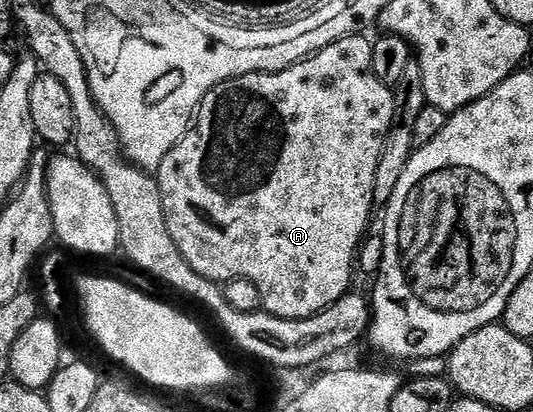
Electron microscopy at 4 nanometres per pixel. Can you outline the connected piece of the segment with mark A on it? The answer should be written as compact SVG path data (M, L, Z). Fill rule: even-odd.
M355 32L346 38L328 44L328 48L318 50L302 62L275 74L245 74L228 80L204 96L202 105L189 130L179 142L170 147L164 160L156 168L160 200L164 204L164 220L168 224L168 236L176 240L180 256L200 276L215 284L231 282L233 278L252 280L260 288L262 310L276 318L302 320L311 318L328 307L338 303L351 289L350 277L356 274L356 259L359 247L367 237L366 225L370 213L376 209L374 185L376 184L376 164L380 164L380 152L392 124L394 92L378 79L372 68L373 41L362 32Z

